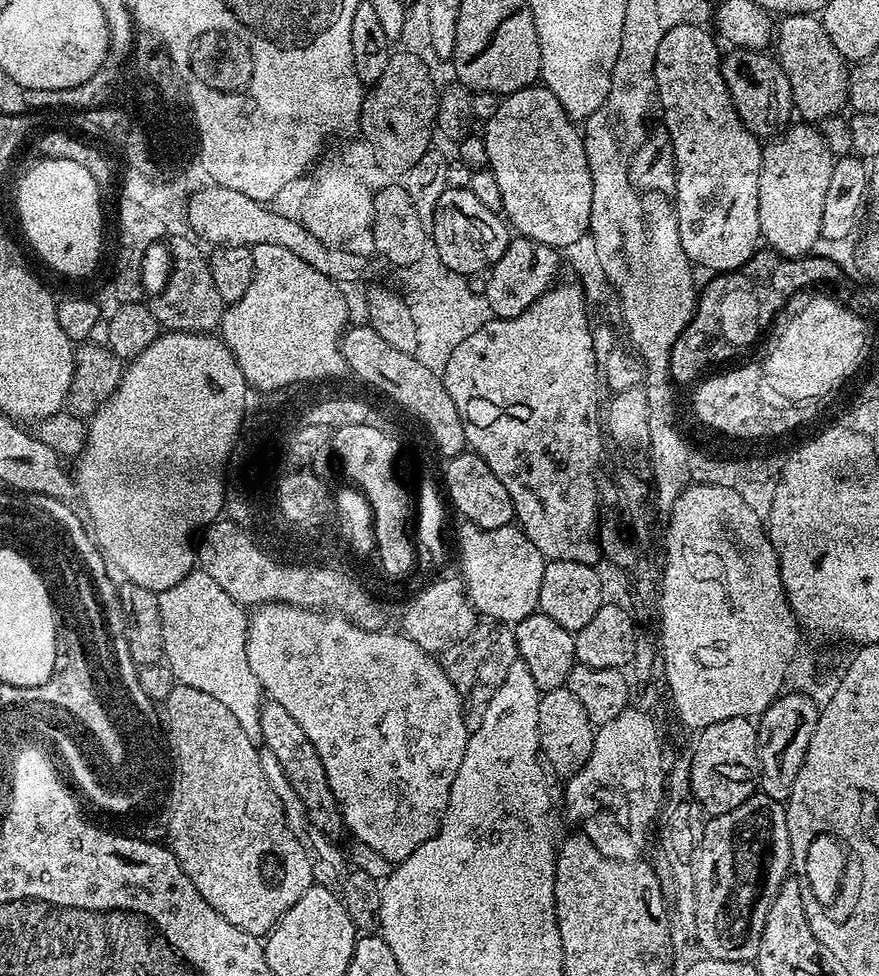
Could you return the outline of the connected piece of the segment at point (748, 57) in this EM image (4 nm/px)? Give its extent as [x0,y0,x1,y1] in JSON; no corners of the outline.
[720,48,794,137]

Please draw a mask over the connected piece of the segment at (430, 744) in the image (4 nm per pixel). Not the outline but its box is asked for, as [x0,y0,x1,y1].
[245,604,470,862]

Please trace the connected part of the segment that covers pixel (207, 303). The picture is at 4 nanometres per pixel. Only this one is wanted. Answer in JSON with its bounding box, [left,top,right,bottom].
[147,235,226,334]

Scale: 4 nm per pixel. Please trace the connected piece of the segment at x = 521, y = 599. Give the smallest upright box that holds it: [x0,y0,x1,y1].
[460,522,546,626]

